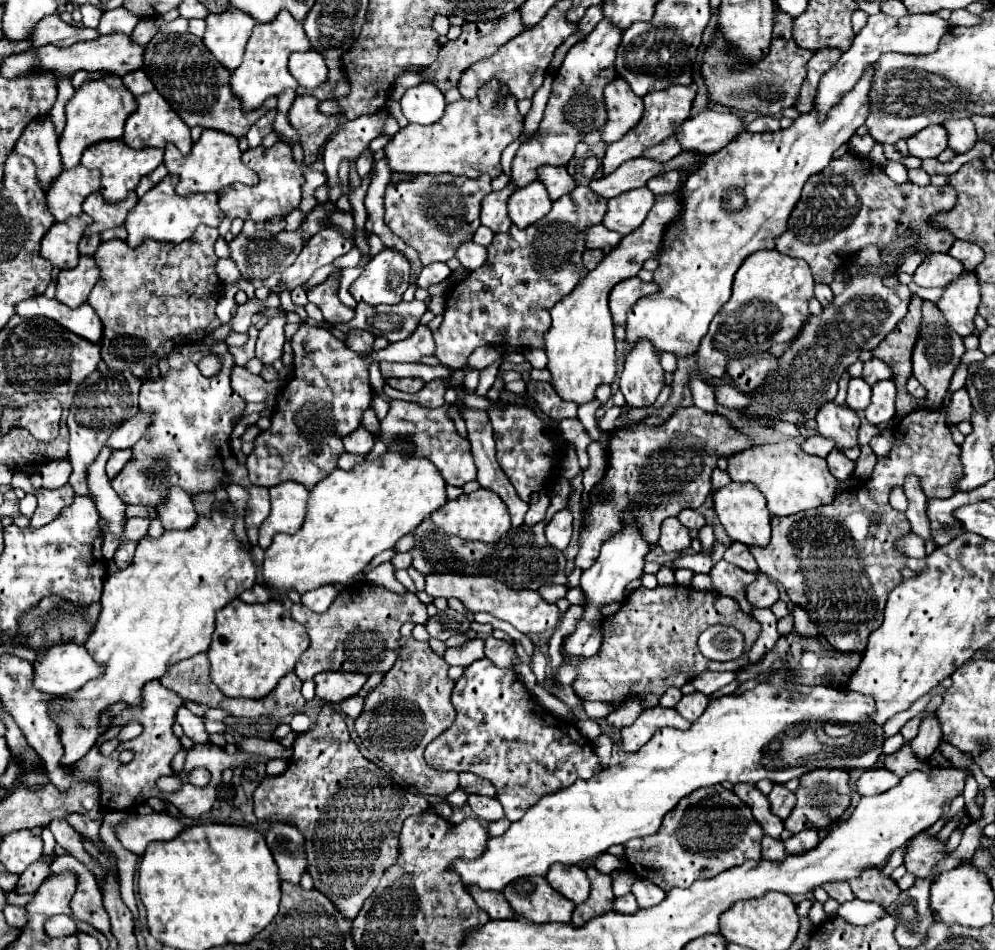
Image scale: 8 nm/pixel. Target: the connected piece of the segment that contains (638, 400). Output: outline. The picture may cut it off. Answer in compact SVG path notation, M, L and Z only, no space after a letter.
M639 338L625 356L621 372L621 392L629 406L641 408L655 402L665 386L665 370L659 362L655 346L647 338Z

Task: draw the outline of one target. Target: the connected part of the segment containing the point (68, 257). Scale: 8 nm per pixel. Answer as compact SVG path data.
M81 214L79 218L69 218L67 222L55 222L41 240L41 256L59 270L75 268L79 260L77 244L89 224L91 218L87 218L85 214Z

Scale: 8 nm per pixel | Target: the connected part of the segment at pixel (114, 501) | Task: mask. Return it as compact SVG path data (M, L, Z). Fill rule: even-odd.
M105 446L99 454L99 458L93 462L91 470L87 470L87 478L91 484L93 500L99 510L99 516L105 520L105 532L113 532L115 536L121 536L125 526L125 504L115 494L115 490L109 484L109 478L105 474L105 462L111 456L113 448Z

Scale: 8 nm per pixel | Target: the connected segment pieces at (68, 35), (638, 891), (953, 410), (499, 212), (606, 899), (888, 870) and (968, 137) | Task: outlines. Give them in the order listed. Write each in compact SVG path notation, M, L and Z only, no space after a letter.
M51 14L39 22L39 30L35 30L35 38L31 38L33 46L45 46L45 44L55 44L55 46L71 46L79 40L95 40L99 38L99 32L93 28L75 28L67 22L63 22L57 14Z
M643 878L635 880L633 894L635 894L635 898L637 898L641 908L651 908L651 906L659 904L665 898L665 892L659 886L655 886L653 882L647 882Z
M961 388L961 390L957 390L951 396L951 406L949 406L949 412L947 412L947 422L959 424L963 420L969 420L971 414L973 414L973 406L971 406L969 392L965 388Z
M507 186L499 192L491 192L487 194L487 198L483 200L483 208L481 208L481 224L491 228L495 234L497 232L507 232L511 226L509 214L507 214L507 200L513 194L513 188Z
M587 866L587 876L591 880L591 894L589 900L583 902L583 906L577 906L573 912L573 926L583 926L587 920L597 918L605 914L607 910L613 910L613 888L611 888L611 876L599 874L593 866Z
M909 841L903 844L903 846L900 846L893 852L893 854L890 856L888 863L885 867L881 869L881 872L884 875L891 875L892 872L903 862L903 854L905 853L905 850L907 846L909 845Z
M957 118L957 120L949 120L943 124L947 134L949 134L949 146L957 152L963 154L967 150L971 150L975 146L977 140L977 132L975 126L971 122L971 118Z

